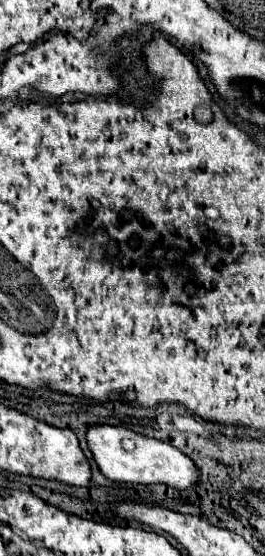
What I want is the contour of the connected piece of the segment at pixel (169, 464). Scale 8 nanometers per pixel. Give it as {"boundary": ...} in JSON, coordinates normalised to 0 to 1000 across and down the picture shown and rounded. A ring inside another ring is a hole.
{"boundary":[[[336,764],[321,786],[366,840],[411,865],[532,872],[623,869],[660,879],[706,879],[751,865],[751,847],[736,833],[638,797],[502,779],[494,772],[457,764]]]}

